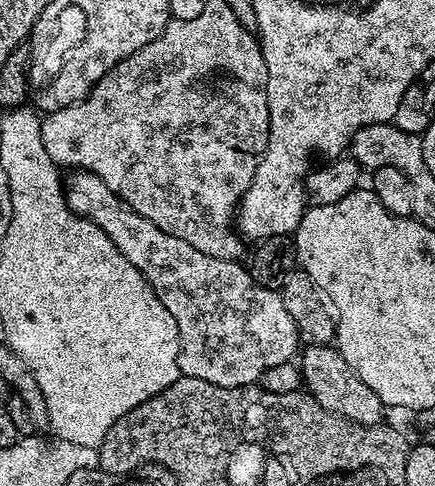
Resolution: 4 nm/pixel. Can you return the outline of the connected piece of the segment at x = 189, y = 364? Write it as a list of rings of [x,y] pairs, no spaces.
[[[71,171],[64,187],[72,211],[100,226],[112,238],[116,250],[144,274],[156,298],[176,318],[181,375],[235,388],[257,383],[272,366],[295,359],[300,333],[296,322],[292,322],[292,314],[288,314],[275,289],[256,283],[245,263],[200,254],[196,246],[164,234],[160,226],[123,204],[96,174]]]

